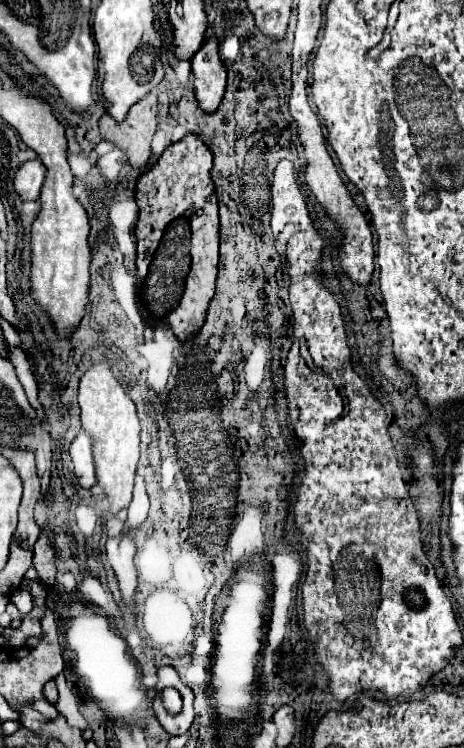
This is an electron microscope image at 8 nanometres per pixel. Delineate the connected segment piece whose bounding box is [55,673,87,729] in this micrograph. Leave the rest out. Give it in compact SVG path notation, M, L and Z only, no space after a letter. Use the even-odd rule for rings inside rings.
M61 673L59 677L55 677L55 683L57 683L57 689L59 689L59 703L55 705L57 711L67 717L69 725L73 725L73 727L77 727L77 729L87 729L87 721L85 721L83 715L79 713L77 697L75 697L75 695L71 693L71 689L67 687L65 675Z

